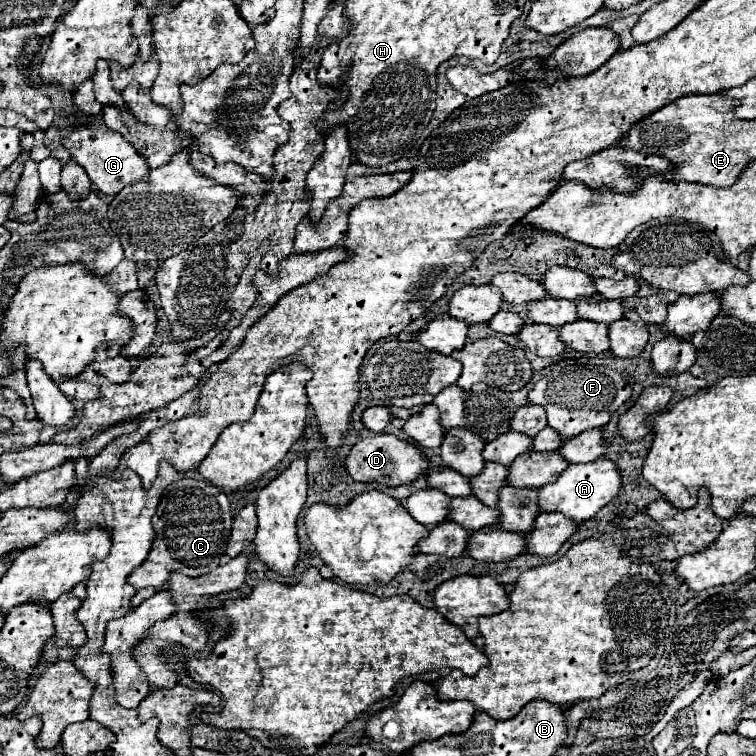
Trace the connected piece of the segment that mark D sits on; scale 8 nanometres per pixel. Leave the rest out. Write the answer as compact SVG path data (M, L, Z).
M381 433L381 435L375 435L375 437L361 439L353 447L353 451L349 453L349 457L345 461L345 467L355 481L399 487L399 485L409 485L409 483L417 481L421 475L427 475L429 461L417 445L413 445L409 441L403 441L397 435Z

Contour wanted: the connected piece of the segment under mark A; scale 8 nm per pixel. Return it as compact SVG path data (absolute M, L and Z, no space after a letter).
M601 457L593 463L581 463L581 465L569 465L563 475L555 483L549 483L547 487L539 487L539 507L541 511L559 511L567 515L569 519L575 519L577 523L583 523L591 519L599 509L603 509L609 501L617 497L621 489L621 471L617 463Z

